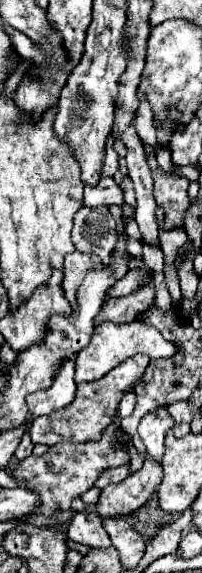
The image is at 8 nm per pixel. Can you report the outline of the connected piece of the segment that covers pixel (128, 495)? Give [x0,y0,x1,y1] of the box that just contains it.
[98,455,162,517]

